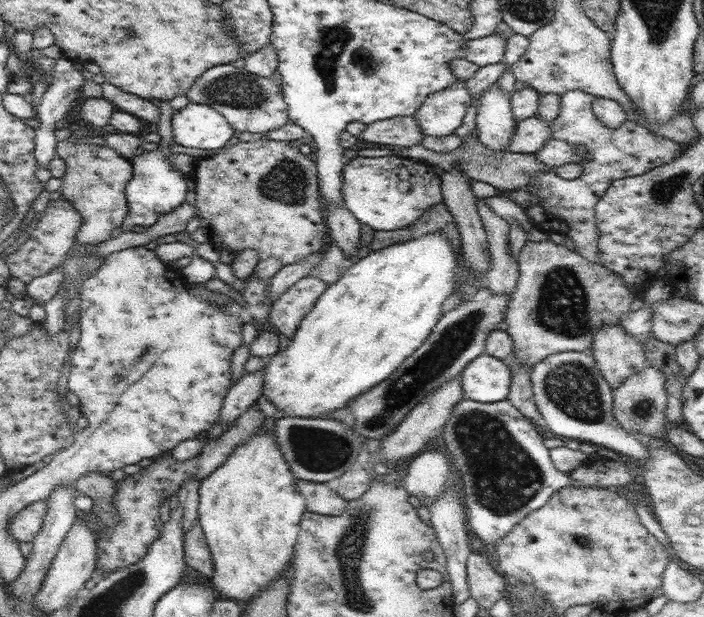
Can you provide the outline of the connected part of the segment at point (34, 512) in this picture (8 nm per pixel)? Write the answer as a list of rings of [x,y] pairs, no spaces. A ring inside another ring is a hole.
[[[48,498],[32,502],[27,508],[16,513],[16,517],[8,525],[12,538],[18,542],[32,542],[42,528],[46,511],[48,511]]]

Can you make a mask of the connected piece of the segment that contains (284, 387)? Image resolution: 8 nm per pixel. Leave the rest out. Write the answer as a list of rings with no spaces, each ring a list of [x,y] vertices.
[[[430,232],[417,238],[412,238],[401,244],[392,244],[379,251],[364,251],[357,259],[351,261],[345,274],[342,274],[335,283],[328,285],[328,288],[318,297],[314,308],[301,320],[296,334],[292,336],[288,347],[284,351],[276,352],[271,358],[267,359],[265,368],[265,382],[262,386],[262,396],[271,401],[281,416],[300,416],[300,417],[320,417],[321,414],[328,414],[340,408],[346,408],[348,401],[354,397],[372,389],[374,385],[382,383],[388,376],[396,373],[403,363],[422,343],[430,336],[432,329],[437,325],[440,317],[443,316],[443,304],[446,298],[454,290],[454,274],[456,274],[456,251],[450,243],[448,236],[443,232]]]

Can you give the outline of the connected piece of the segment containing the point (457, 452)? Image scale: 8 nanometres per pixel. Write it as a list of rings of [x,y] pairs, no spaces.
[[[507,398],[498,402],[478,402],[472,399],[460,399],[452,407],[450,419],[446,421],[442,431],[442,442],[452,456],[456,466],[455,475],[464,491],[467,528],[471,536],[481,538],[488,546],[495,546],[500,538],[504,538],[513,526],[526,518],[528,514],[544,506],[548,499],[565,486],[586,487],[570,478],[570,473],[560,472],[550,458],[550,450],[544,444],[544,436],[531,419],[526,419],[520,410]]]

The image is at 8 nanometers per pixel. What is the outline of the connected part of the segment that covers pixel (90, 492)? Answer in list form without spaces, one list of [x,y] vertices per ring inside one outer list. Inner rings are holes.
[[[90,471],[76,481],[75,487],[79,494],[90,496],[93,500],[92,511],[100,517],[106,527],[112,527],[118,522],[118,514],[114,508],[116,497],[116,483],[100,471]]]

